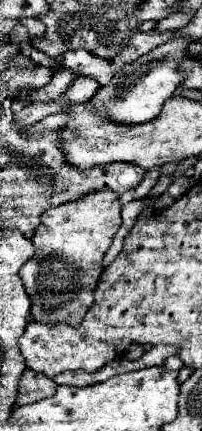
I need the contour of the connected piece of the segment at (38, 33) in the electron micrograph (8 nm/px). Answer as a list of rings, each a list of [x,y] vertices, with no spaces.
[[[20,19],[20,23],[28,29],[28,45],[32,45],[34,39],[44,37],[44,25],[40,23],[40,19]]]

